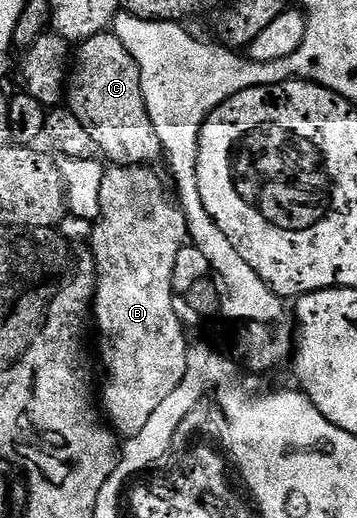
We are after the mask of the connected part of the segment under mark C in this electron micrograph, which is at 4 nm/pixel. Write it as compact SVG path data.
M104 31L80 42L71 61L65 103L110 164L138 165L148 152L160 154L153 121L147 115L143 99L138 64L116 33Z

